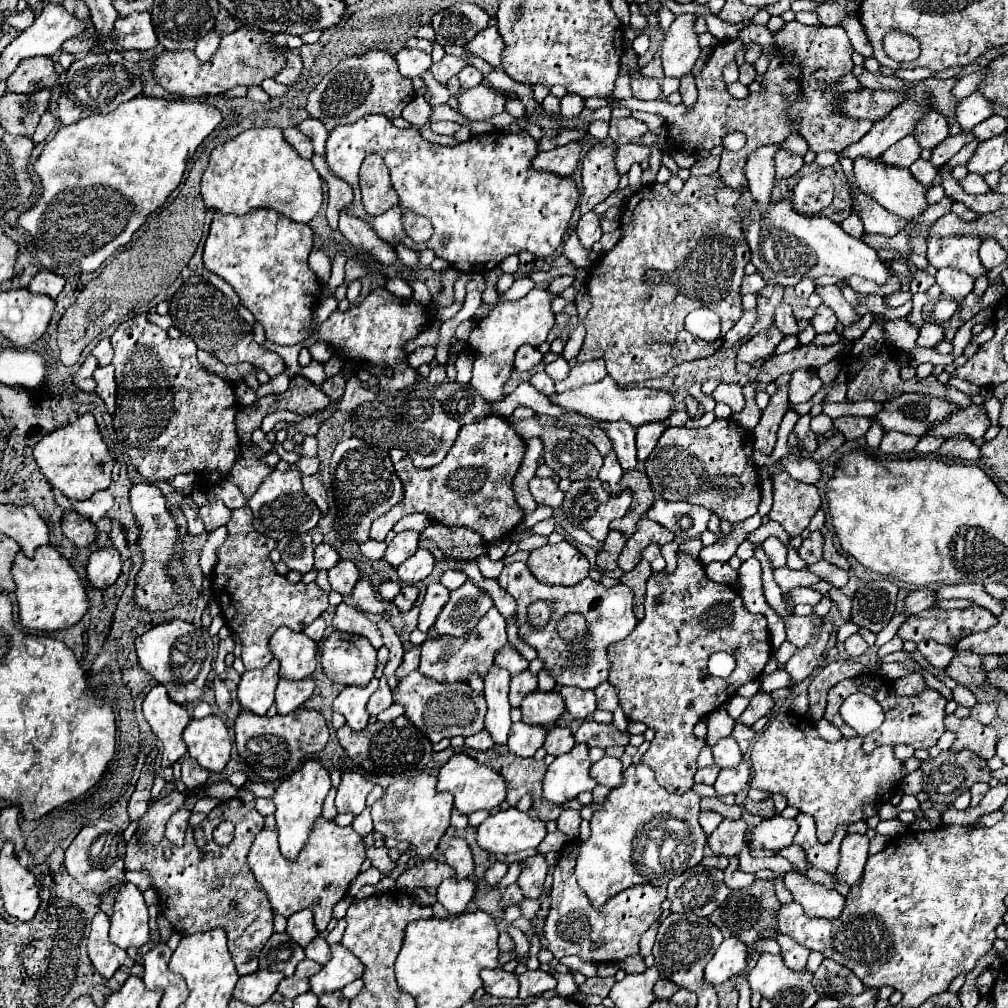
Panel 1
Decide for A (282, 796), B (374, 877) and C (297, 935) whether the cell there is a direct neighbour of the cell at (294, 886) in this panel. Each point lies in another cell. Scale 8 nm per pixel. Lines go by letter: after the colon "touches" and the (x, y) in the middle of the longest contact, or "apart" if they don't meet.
A: touches (303, 846)
B: touches (351, 882)
C: touches (312, 916)

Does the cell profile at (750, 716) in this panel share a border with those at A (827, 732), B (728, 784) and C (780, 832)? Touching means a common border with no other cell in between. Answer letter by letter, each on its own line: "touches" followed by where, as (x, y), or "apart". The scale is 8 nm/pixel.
A: apart
B: apart
C: apart

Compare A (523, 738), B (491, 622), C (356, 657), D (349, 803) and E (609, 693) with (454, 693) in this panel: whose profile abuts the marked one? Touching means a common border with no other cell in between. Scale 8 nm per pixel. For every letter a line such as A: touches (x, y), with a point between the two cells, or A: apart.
A: apart
B: touches (440, 681)
C: apart
D: apart
E: apart

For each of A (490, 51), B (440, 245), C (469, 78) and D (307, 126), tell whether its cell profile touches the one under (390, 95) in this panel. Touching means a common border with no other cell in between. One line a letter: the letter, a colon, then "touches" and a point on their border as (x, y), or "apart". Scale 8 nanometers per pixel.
A: apart
B: touches (362, 117)
C: apart
D: touches (321, 122)

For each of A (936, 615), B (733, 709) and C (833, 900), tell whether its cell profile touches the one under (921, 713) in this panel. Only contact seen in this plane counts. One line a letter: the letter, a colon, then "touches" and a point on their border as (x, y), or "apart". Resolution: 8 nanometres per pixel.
A: apart
B: apart
C: apart

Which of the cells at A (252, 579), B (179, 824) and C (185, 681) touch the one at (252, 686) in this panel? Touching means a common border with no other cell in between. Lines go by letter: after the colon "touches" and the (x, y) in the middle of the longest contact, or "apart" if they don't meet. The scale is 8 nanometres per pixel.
A: touches (258, 668)
B: apart
C: apart

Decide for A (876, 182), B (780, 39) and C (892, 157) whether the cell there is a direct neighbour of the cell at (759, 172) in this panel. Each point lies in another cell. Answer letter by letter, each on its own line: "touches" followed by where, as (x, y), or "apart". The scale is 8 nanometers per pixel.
A: apart
B: touches (749, 156)
C: apart

